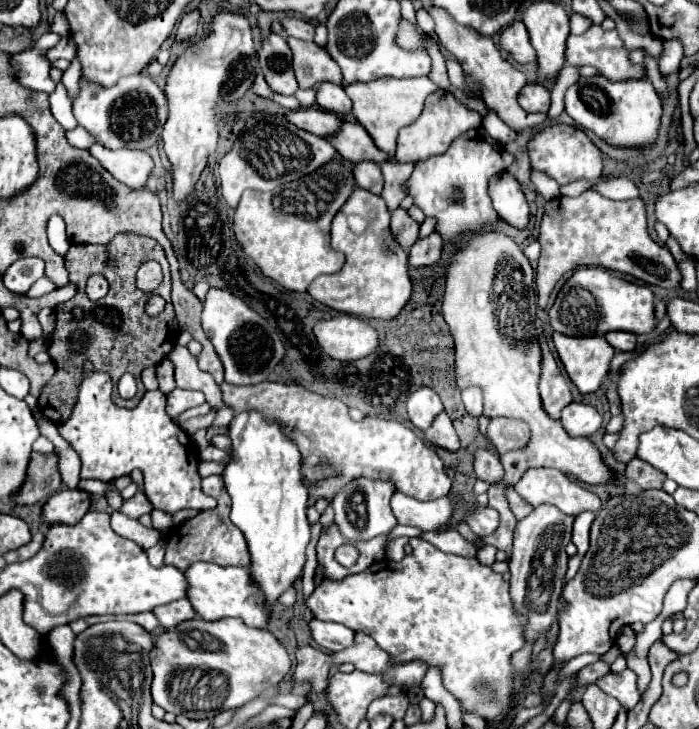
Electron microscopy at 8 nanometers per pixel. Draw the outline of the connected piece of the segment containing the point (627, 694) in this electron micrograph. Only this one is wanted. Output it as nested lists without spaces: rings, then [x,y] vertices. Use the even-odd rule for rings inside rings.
[[[629,668],[623,670],[621,674],[609,672],[601,680],[597,680],[597,684],[605,694],[617,698],[627,712],[640,701],[641,694],[637,688],[637,674]]]

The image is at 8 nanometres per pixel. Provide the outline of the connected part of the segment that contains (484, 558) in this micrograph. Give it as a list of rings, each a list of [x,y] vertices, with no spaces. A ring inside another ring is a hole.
[[[483,546],[477,550],[477,560],[483,565],[491,566],[495,562],[495,554],[497,554],[497,548]]]

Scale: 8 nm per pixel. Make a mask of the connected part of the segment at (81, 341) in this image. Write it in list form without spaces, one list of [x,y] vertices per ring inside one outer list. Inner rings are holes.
[[[117,234],[107,246],[93,246],[93,244],[71,244],[67,254],[65,254],[65,268],[69,272],[69,282],[77,286],[77,294],[59,304],[55,308],[57,316],[57,326],[49,338],[49,356],[55,362],[57,370],[53,378],[45,384],[41,396],[39,396],[39,408],[45,418],[51,422],[61,422],[63,418],[69,418],[73,410],[73,402],[77,398],[77,386],[81,384],[81,366],[85,360],[91,358],[97,370],[105,370],[111,374],[113,382],[121,378],[121,374],[129,372],[135,376],[139,384],[139,392],[135,398],[131,398],[127,404],[125,400],[119,398],[119,406],[133,408],[139,398],[145,394],[145,388],[141,384],[141,370],[147,366],[157,366],[169,350],[173,350],[175,340],[179,336],[177,332],[177,320],[171,304],[171,280],[169,280],[169,264],[165,260],[163,248],[153,242],[153,238],[147,236],[137,236],[137,234]],[[115,258],[115,268],[105,268],[105,260]],[[147,260],[157,260],[163,268],[163,282],[157,288],[157,294],[161,294],[167,302],[165,310],[159,316],[147,316],[143,306],[147,302],[147,294],[137,288],[135,284],[135,272],[137,268],[147,262]],[[93,274],[101,274],[109,278],[109,292],[97,302],[91,302],[83,290],[85,282]],[[73,308],[83,310],[83,318],[75,320]]]

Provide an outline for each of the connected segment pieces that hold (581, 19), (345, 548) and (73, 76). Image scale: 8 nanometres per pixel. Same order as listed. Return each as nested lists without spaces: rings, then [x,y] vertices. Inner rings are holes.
[[[573,14],[571,16],[571,34],[585,34],[589,28],[593,26],[593,22],[589,18],[585,18],[583,14]]]
[[[350,543],[340,546],[335,552],[335,559],[343,566],[350,568],[359,557],[358,549]]]
[[[71,64],[71,66],[65,70],[65,74],[63,74],[63,78],[61,78],[61,84],[65,86],[67,96],[69,96],[71,100],[75,100],[77,94],[79,94],[79,66],[77,66],[77,64]]]

